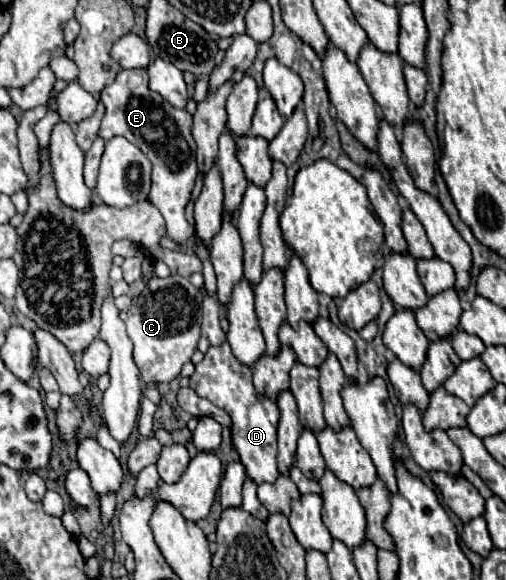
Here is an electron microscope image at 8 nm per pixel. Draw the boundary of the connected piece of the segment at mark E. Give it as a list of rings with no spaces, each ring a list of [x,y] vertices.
[[[123,69],[119,71],[119,75],[115,77],[113,83],[109,83],[103,91],[101,91],[101,101],[105,103],[107,111],[105,117],[101,121],[101,129],[99,135],[109,141],[111,137],[125,137],[129,139],[133,145],[137,145],[153,163],[153,185],[151,185],[151,193],[149,193],[149,201],[161,211],[161,215],[167,221],[167,237],[173,239],[177,245],[187,243],[193,237],[193,227],[187,223],[185,219],[185,205],[191,199],[191,191],[195,187],[195,177],[199,173],[197,163],[195,163],[195,141],[191,137],[191,115],[185,109],[177,109],[171,107],[171,103],[167,103],[159,93],[151,91],[147,85],[147,71],[145,69]]]

